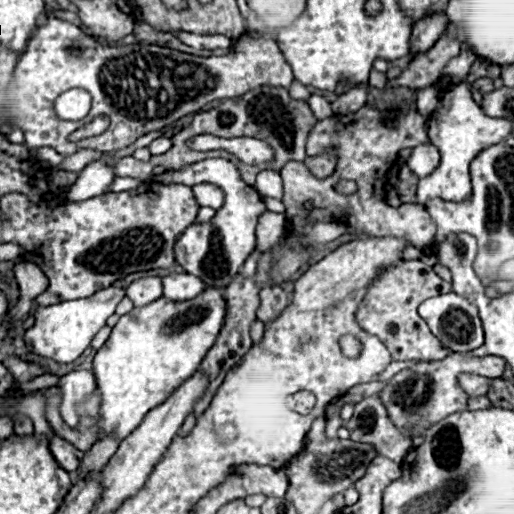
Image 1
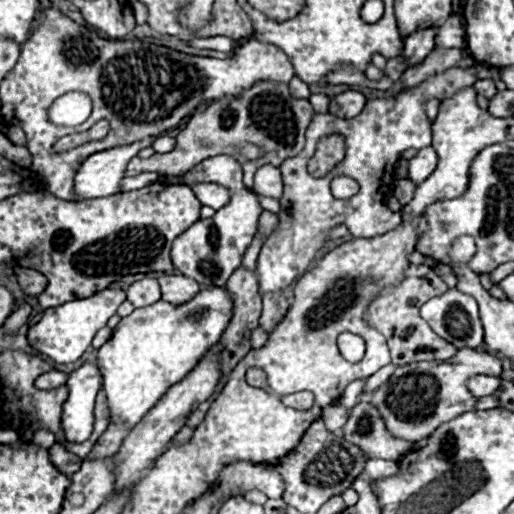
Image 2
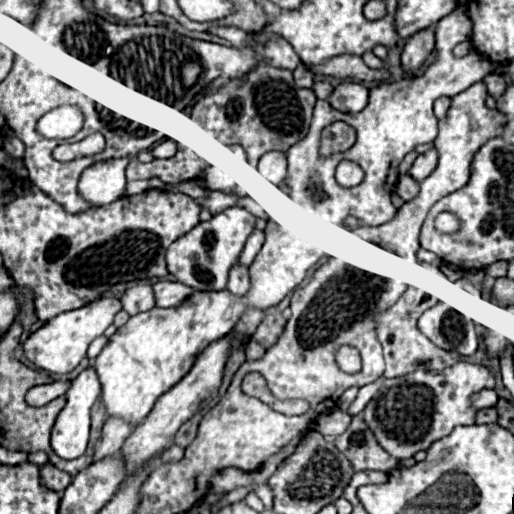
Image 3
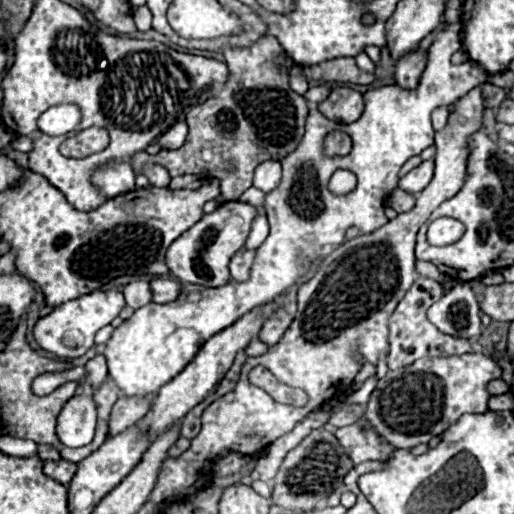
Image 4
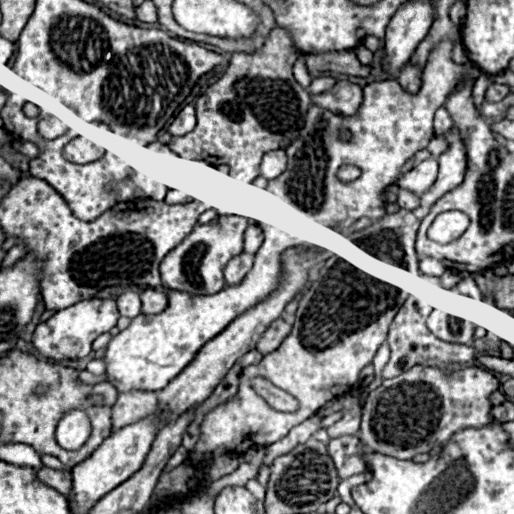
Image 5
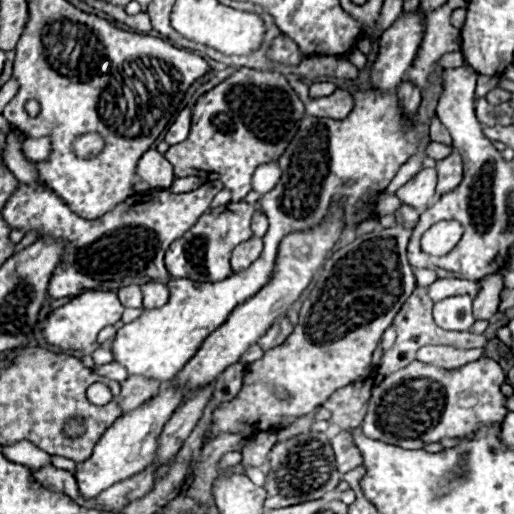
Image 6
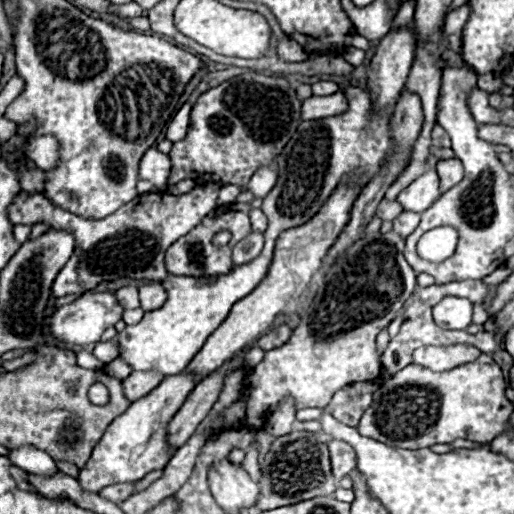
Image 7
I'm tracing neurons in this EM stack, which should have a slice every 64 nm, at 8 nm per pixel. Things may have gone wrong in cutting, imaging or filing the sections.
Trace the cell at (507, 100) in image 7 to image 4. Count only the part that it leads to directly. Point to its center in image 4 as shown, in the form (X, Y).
(494, 96)

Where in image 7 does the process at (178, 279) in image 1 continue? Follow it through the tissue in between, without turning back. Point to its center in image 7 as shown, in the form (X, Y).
(151, 297)

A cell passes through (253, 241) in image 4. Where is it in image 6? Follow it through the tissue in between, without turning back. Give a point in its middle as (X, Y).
(260, 225)

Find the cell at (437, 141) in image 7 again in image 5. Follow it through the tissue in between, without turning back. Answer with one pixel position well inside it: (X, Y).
(393, 125)

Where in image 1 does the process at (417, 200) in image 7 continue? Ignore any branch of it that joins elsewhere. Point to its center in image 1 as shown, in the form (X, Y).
(425, 159)

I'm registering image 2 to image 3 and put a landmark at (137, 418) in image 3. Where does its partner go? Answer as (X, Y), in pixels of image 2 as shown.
(143, 407)

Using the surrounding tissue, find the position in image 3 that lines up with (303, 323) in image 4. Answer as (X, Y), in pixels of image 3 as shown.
(298, 332)

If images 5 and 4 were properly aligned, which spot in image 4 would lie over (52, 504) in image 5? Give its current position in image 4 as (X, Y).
(54, 500)

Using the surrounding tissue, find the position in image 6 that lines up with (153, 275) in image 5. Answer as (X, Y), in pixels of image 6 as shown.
(158, 265)

